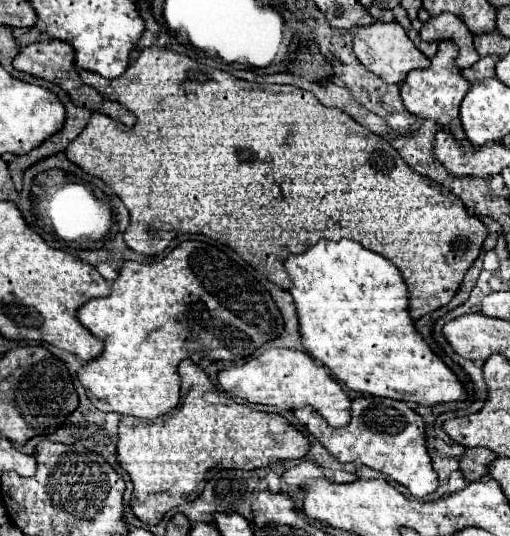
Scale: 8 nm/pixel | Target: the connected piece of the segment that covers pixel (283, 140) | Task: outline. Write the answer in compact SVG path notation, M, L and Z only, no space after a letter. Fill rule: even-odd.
M157 47L143 49L141 55L117 79L105 79L105 77L99 77L97 73L91 73L91 71L81 71L79 75L87 85L95 87L101 95L125 105L137 117L135 127L125 127L123 123L113 121L107 115L93 115L89 119L89 125L81 131L81 135L65 151L69 161L79 165L85 173L103 179L121 197L121 201L125 203L125 207L131 213L131 225L125 233L125 243L129 249L133 249L137 253L159 255L169 247L169 243L175 237L179 237L183 233L203 233L203 235L231 247L253 269L257 269L261 275L265 275L269 281L273 281L281 289L289 289L291 279L287 277L287 271L283 267L285 257L289 257L291 253L305 253L319 239L331 239L331 241L353 239L353 241L361 243L365 249L387 257L401 271L401 275L407 283L409 295L411 295L411 309L409 311L411 311L413 319L421 319L423 315L427 315L439 307L445 307L455 297L455 293L459 291L461 281L463 281L465 273L469 271L469 267L481 255L483 241L487 239L489 231L475 215L467 213L467 209L459 197L451 195L451 191L445 189L443 185L439 185L437 181L431 181L431 179L415 173L383 137L371 133L369 129L365 129L363 125L353 121L341 109L331 109L331 107L321 105L317 101L317 97L309 91L303 91L303 89L293 87L293 85L261 85L261 83L241 81L227 71L207 67L203 63L193 61L187 55L167 51L167 49L157 49Z

